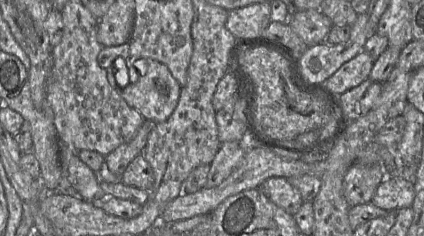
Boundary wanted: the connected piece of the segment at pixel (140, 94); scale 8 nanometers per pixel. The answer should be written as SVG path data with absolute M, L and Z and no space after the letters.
M138 58L134 66L140 75L135 81L129 81L129 84L121 87L115 77L116 66L113 64L106 68L107 79L110 85L127 102L127 104L136 109L145 120L152 123L161 123L166 121L175 110L180 97L181 86L172 76L169 68L156 60Z

